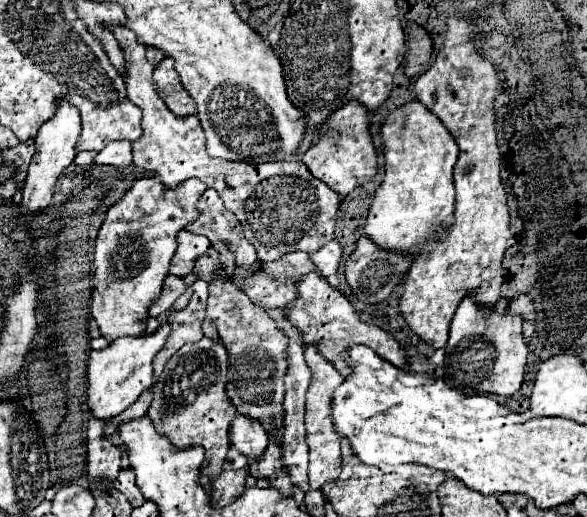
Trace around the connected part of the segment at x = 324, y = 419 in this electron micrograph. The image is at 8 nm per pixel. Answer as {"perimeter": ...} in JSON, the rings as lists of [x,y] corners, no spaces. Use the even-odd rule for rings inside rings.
{"perimeter":[[[306,347],[306,363],[312,371],[312,383],[308,387],[308,399],[306,399],[306,445],[310,449],[310,467],[308,467],[308,481],[312,489],[322,489],[324,483],[336,481],[340,475],[340,435],[336,433],[330,411],[332,411],[332,391],[344,381],[344,377],[334,369],[332,363],[328,363],[316,347]]]}

